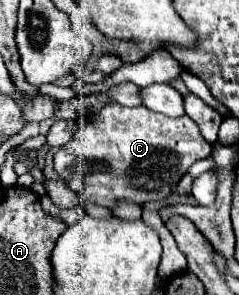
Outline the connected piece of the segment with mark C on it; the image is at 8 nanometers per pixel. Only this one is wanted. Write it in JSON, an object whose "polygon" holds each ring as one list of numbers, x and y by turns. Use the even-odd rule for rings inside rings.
{"polygon":[[117,102,105,104,89,124,83,124,79,132,55,154,55,170,77,194,85,200,97,202,105,208,111,208,117,200,129,200,135,204,145,204,151,200,163,200,169,196,189,166,197,160,203,160,211,154,211,144,203,140,197,124,189,116,163,116,151,112,145,106,127,108]]}

